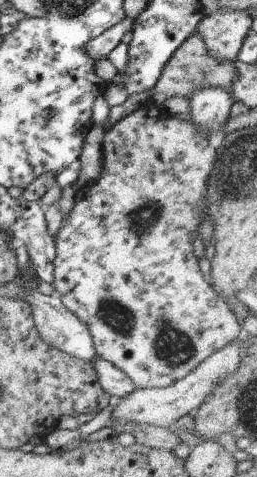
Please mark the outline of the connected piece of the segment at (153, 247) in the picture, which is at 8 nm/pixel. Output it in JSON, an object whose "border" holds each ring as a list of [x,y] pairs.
{"border":[[[152,100],[140,104],[104,132],[101,141],[99,176],[96,181],[80,189],[84,193],[78,197],[78,201],[64,217],[61,228],[55,234],[55,256],[52,260],[53,280],[51,281],[54,295],[58,296],[64,307],[85,325],[89,331],[95,355],[123,371],[136,388],[165,388],[195,370],[206,357],[238,339],[237,335],[241,327],[226,301],[218,297],[212,285],[207,283],[208,279],[198,270],[197,259],[192,254],[192,241],[190,240],[191,233],[200,227],[202,216],[210,215],[207,209],[207,179],[215,164],[215,155],[215,149],[188,120],[171,116],[161,105],[157,105]]]}

